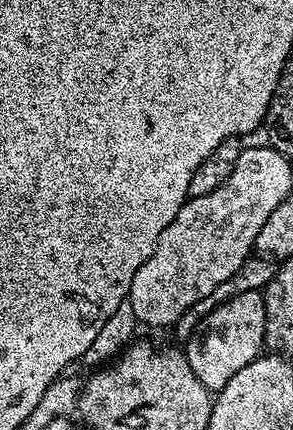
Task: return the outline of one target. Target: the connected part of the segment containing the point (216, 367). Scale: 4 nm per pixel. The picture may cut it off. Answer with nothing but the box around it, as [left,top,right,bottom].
[184,292,266,390]

